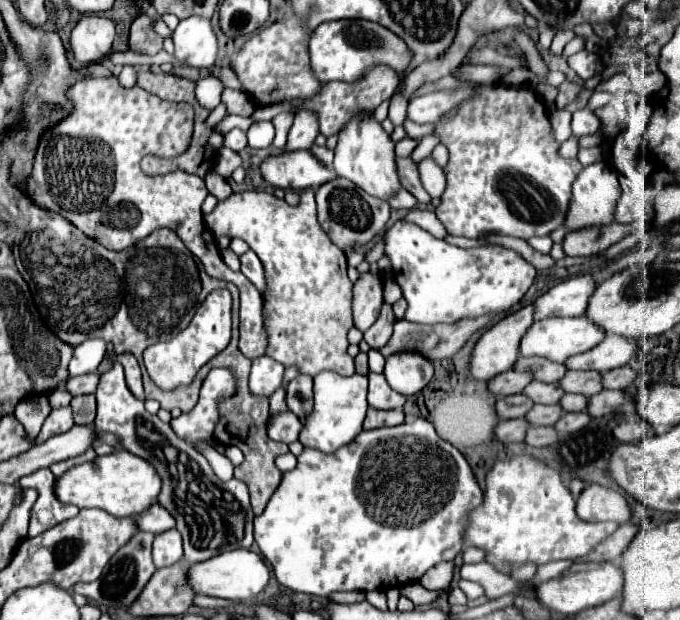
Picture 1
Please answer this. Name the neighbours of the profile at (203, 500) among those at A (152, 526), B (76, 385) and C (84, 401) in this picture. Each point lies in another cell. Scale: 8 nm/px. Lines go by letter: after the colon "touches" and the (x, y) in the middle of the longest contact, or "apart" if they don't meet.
A: touches (168, 511)
B: touches (97, 383)
C: touches (96, 408)

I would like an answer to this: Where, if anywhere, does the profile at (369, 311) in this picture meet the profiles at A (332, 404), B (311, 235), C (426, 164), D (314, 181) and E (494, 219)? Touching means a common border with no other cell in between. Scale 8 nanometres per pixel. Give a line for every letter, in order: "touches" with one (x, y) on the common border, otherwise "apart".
A: apart
B: touches (351, 304)
C: apart
D: apart
E: apart

